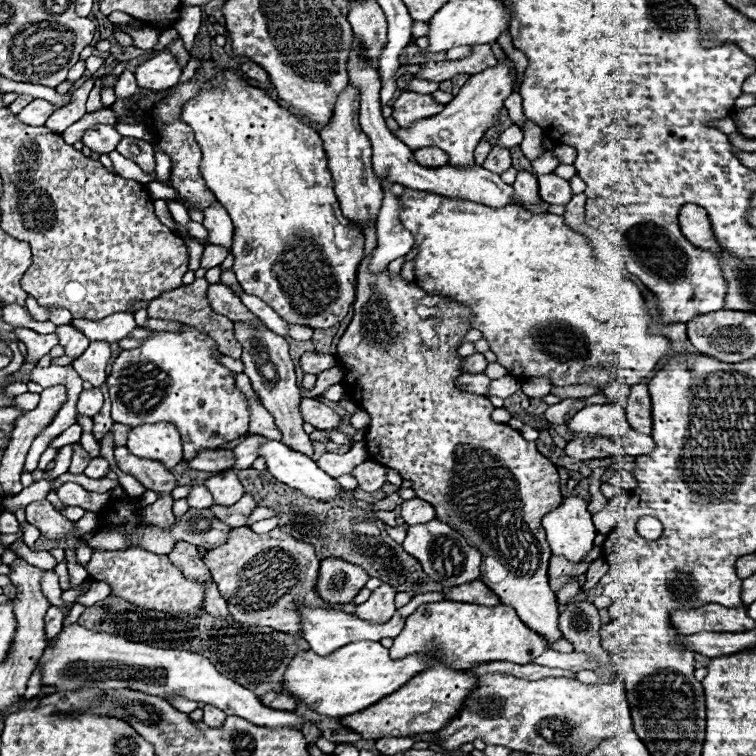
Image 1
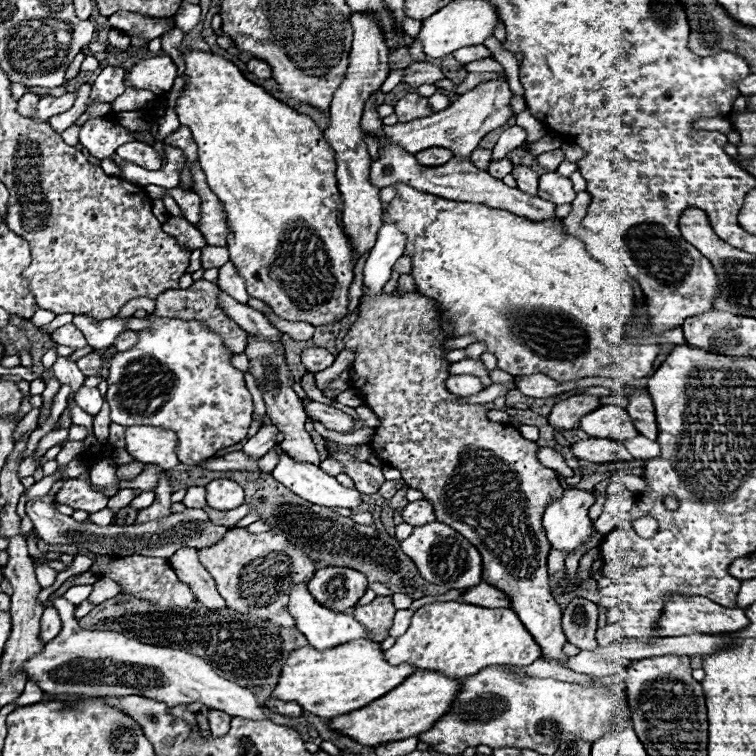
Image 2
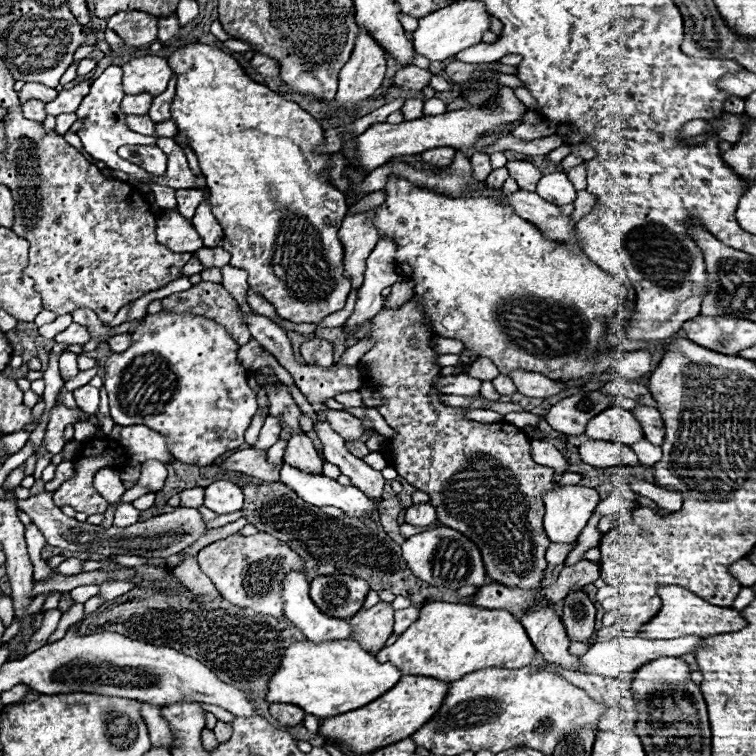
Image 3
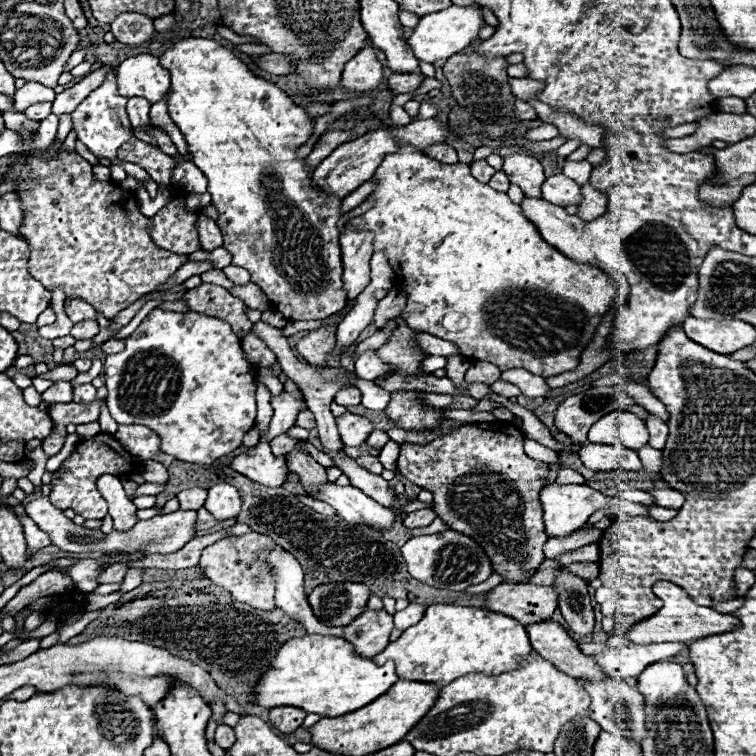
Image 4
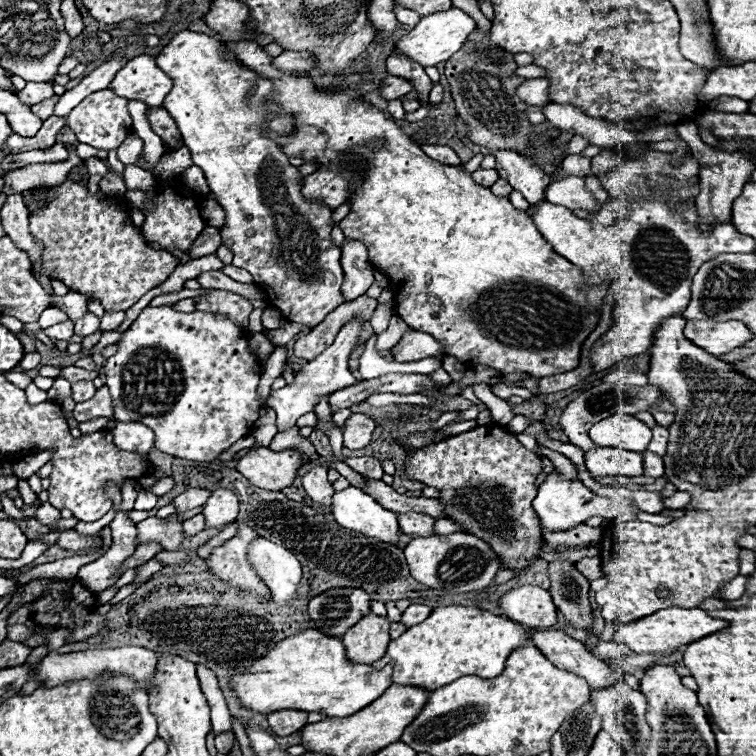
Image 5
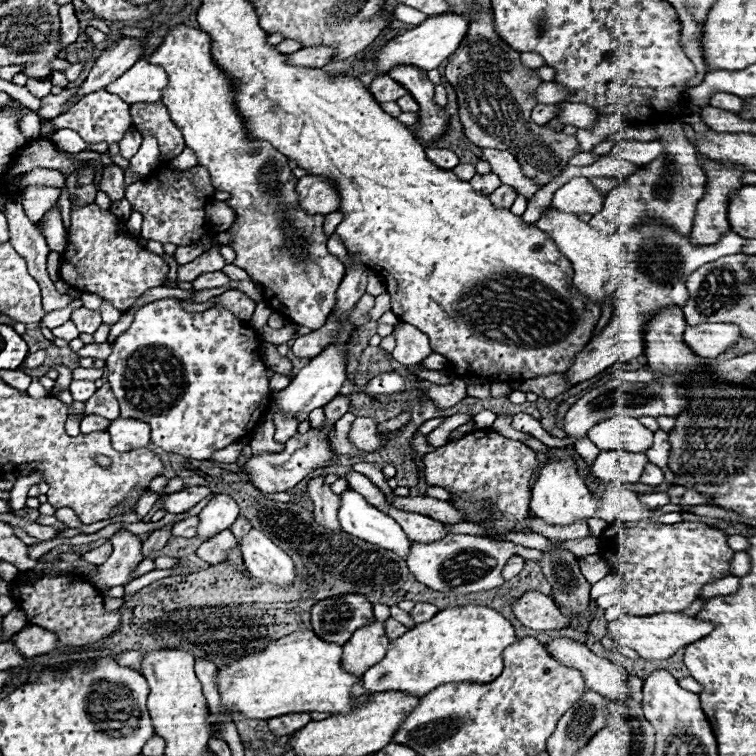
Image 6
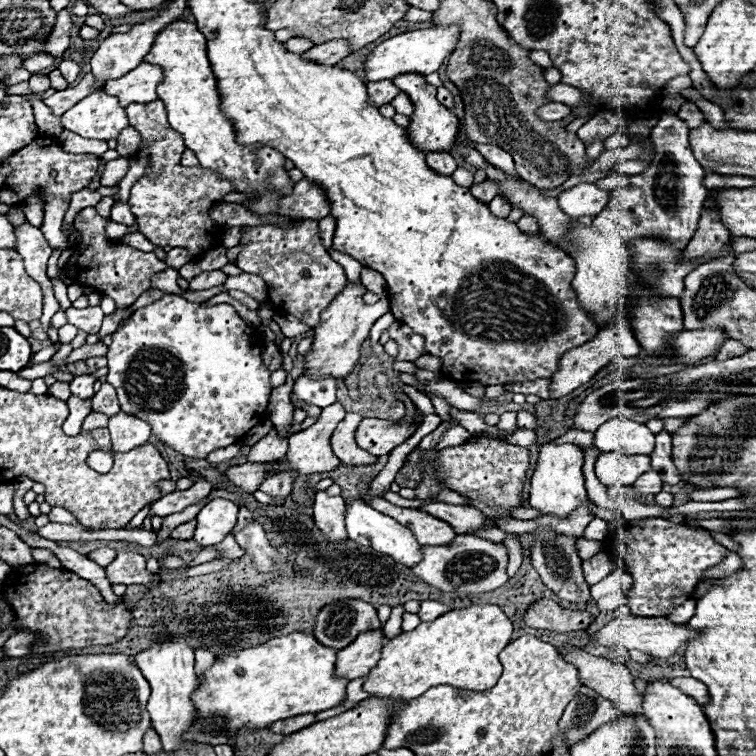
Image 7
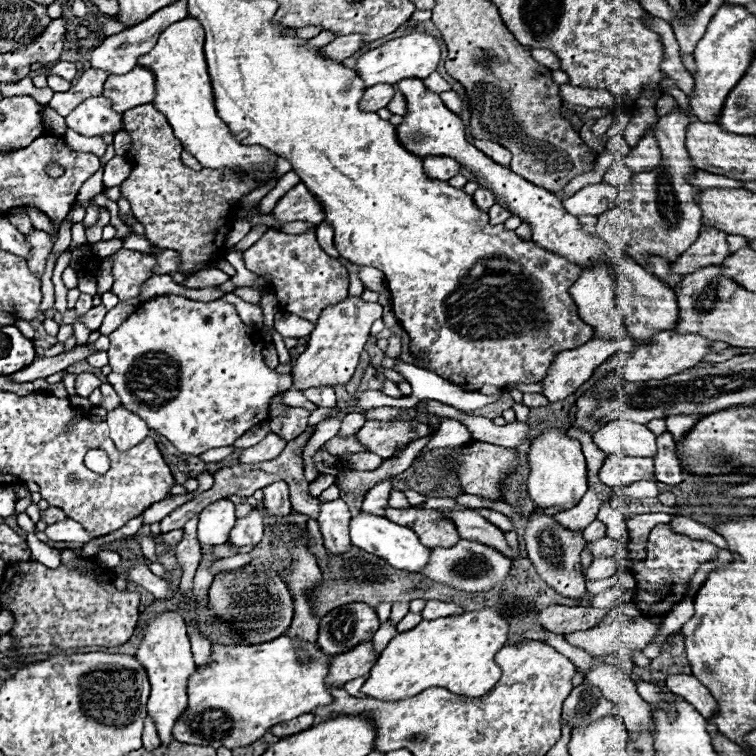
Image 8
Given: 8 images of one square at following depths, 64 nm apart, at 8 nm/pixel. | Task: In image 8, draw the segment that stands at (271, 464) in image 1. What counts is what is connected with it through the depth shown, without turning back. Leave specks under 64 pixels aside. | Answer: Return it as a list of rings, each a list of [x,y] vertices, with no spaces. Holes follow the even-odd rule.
[[[358,510],[356,516],[350,518],[350,538],[352,544],[358,548],[364,548],[366,552],[384,558],[390,566],[400,568],[400,570],[408,570],[408,572],[420,572],[430,556],[430,548],[422,546],[418,536],[406,528],[406,526],[398,526],[394,522],[390,522],[384,516],[374,516],[374,514],[366,514],[362,510]]]

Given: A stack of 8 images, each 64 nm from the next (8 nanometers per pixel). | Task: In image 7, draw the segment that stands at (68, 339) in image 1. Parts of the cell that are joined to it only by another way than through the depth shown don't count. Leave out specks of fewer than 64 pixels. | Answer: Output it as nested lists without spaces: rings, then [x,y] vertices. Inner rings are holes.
[[[88,306],[88,308],[76,309],[70,307],[67,312],[67,319],[70,324],[78,326],[80,330],[88,332],[88,334],[98,334],[100,324],[104,320],[104,314],[100,310],[100,306]]]

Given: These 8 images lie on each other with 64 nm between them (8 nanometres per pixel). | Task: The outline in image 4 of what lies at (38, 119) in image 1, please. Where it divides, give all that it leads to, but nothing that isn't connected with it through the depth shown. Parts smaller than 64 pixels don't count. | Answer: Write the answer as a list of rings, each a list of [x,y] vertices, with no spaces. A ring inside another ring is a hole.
[[[104,66],[104,68],[96,70],[96,72],[90,72],[84,80],[80,80],[80,82],[74,84],[72,88],[60,92],[60,94],[56,96],[56,100],[52,102],[52,114],[60,116],[60,114],[70,114],[70,112],[74,112],[74,108],[76,108],[94,88],[98,88],[98,86],[102,84],[102,80],[104,80],[104,76],[108,74],[110,68],[112,68],[112,66]]]

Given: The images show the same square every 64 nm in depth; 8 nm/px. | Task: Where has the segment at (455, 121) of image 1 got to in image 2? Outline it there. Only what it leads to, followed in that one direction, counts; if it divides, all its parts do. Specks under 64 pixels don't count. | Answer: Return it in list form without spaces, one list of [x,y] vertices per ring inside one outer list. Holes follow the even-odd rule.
[[[486,80],[474,86],[472,90],[460,94],[446,110],[434,112],[432,116],[418,118],[406,124],[394,124],[394,126],[384,126],[384,134],[390,142],[400,144],[408,152],[420,152],[426,148],[442,146],[450,148],[454,152],[454,158],[468,160],[470,154],[476,150],[478,142],[494,128],[506,124],[508,118],[512,118],[512,108],[508,106],[512,98],[512,92],[508,88],[506,80]]]

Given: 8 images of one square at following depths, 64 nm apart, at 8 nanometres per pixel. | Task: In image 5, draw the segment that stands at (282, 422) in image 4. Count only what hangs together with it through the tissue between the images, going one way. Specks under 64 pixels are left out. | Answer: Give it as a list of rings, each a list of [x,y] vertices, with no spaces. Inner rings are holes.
[[[362,320],[346,322],[346,324],[340,328],[334,344],[328,346],[316,360],[312,360],[312,362],[308,362],[306,366],[302,366],[302,368],[300,368],[302,372],[298,372],[298,376],[294,378],[294,382],[292,382],[290,386],[284,386],[284,388],[280,388],[280,390],[276,390],[276,392],[270,394],[268,406],[276,412],[276,428],[278,428],[278,432],[284,432],[284,430],[296,426],[296,420],[298,420],[302,414],[314,410],[314,404],[318,402],[318,398],[320,398],[322,394],[332,394],[332,392],[336,392],[336,390],[340,390],[340,388],[354,386],[354,384],[360,382],[360,380],[356,380],[356,378],[350,374],[346,362],[348,362],[348,356],[350,356],[352,348],[356,346],[356,340],[358,340],[358,334],[360,334],[360,330],[362,330],[362,324],[364,324]]]

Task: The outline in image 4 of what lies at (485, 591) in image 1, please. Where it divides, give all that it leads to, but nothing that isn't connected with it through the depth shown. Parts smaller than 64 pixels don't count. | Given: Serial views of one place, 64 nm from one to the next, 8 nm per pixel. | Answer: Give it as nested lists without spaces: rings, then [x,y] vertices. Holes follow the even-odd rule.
[[[574,562],[574,564],[568,564],[568,566],[562,566],[564,572],[568,574],[578,574],[580,578],[592,582],[598,578],[598,564],[596,562]],[[498,584],[486,592],[486,608],[508,614],[520,624],[532,624],[552,618],[558,606],[558,592],[554,586],[536,584]]]

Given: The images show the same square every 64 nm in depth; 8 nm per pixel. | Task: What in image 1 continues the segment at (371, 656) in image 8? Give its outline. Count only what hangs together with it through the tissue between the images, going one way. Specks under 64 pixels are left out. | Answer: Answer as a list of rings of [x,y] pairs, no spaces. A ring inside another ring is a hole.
[[[384,582],[380,588],[372,590],[370,598],[364,604],[356,606],[356,616],[362,620],[370,620],[370,622],[390,620],[390,616],[394,616],[394,612],[396,612],[394,596],[396,596],[394,586]]]

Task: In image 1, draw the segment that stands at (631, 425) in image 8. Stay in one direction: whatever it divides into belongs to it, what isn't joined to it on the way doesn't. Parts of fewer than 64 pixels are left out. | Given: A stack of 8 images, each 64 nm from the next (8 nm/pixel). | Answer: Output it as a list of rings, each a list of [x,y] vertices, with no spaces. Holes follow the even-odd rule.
[[[618,404],[584,406],[578,414],[570,418],[566,428],[576,434],[592,434],[602,438],[616,438],[630,432],[626,412]]]

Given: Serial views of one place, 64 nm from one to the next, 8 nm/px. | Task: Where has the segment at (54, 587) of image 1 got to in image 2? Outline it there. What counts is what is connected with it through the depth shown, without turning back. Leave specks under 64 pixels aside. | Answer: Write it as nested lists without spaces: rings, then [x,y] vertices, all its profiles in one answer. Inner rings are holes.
[[[36,564],[36,576],[38,576],[38,584],[40,584],[42,588],[50,588],[50,586],[56,582],[58,572],[52,570],[52,568],[48,568],[48,566]],[[54,592],[50,594],[48,602],[52,602],[52,606],[60,612],[62,630],[54,640],[44,644],[44,650],[40,654],[32,656],[24,666],[28,678],[36,680],[44,692],[48,694],[66,692],[76,696],[138,694],[138,696],[166,702],[168,706],[202,702],[208,708],[222,710],[230,716],[240,716],[248,720],[268,720],[266,710],[258,706],[256,696],[248,688],[242,688],[226,678],[220,678],[214,672],[214,668],[206,664],[200,656],[188,654],[184,650],[140,644],[138,640],[130,640],[118,632],[82,630],[78,626],[78,620],[74,618],[76,606],[72,602],[68,602],[64,596],[54,596]],[[106,684],[122,684],[122,686],[102,688]]]

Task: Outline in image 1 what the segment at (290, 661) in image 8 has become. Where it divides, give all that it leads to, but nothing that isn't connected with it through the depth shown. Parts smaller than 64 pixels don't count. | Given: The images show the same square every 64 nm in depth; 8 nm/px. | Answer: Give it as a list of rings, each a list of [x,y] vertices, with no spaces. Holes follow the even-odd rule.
[[[358,640],[338,648],[328,656],[318,656],[312,650],[296,654],[284,674],[284,686],[290,696],[300,696],[318,714],[342,718],[362,712],[378,700],[390,696],[426,668],[428,658],[424,654],[410,654],[406,658],[394,660],[390,658],[388,648],[384,648],[380,642]]]

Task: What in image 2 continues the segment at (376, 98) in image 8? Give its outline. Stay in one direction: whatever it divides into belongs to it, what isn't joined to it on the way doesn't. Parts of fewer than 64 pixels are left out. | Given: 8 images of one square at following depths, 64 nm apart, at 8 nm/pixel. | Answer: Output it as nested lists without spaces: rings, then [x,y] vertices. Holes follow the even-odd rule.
[[[416,62],[406,68],[402,82],[410,86],[418,86],[418,84],[436,84],[442,78],[446,78],[446,70],[442,66],[430,62]]]

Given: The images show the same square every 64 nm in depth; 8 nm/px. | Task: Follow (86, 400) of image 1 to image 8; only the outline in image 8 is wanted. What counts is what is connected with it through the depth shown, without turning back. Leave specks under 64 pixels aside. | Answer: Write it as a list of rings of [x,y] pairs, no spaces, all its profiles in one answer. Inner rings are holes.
[[[82,372],[82,374],[76,376],[74,388],[76,388],[76,394],[78,394],[78,396],[88,398],[88,396],[92,394],[92,390],[98,388],[100,384],[102,384],[102,382],[100,382],[98,376],[94,376],[94,374],[90,374],[90,372]]]

